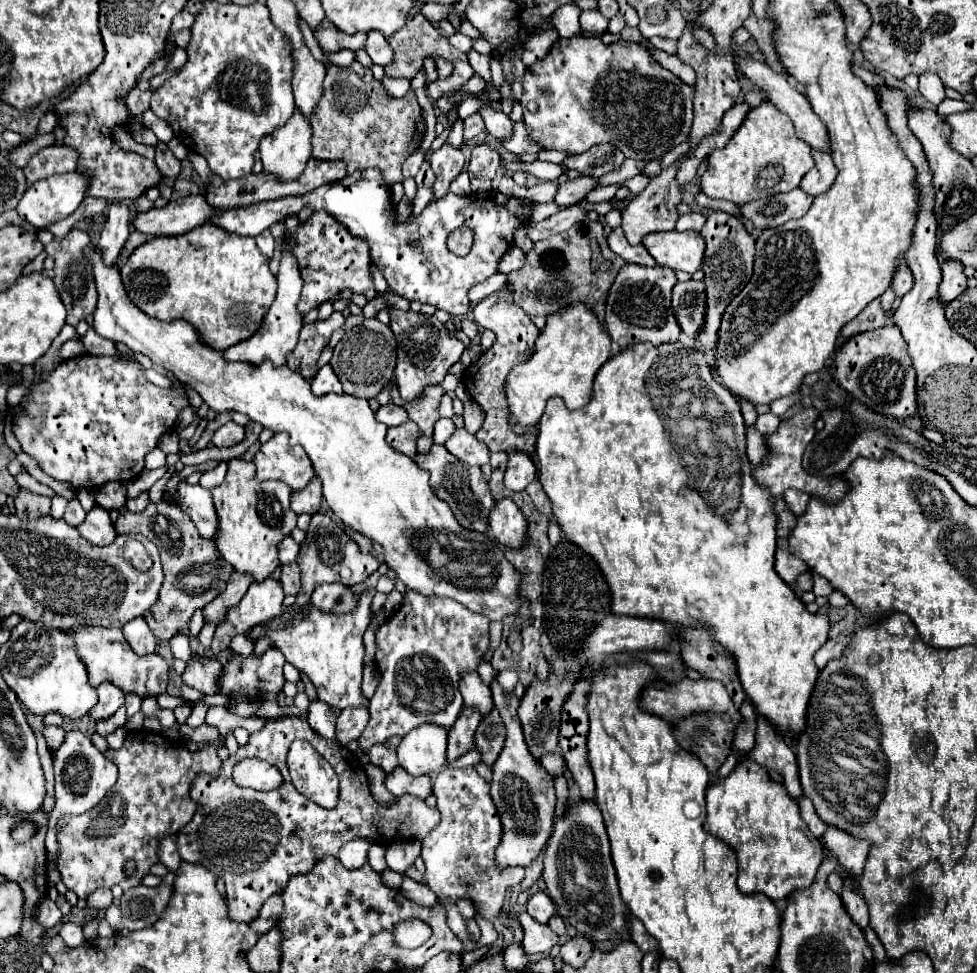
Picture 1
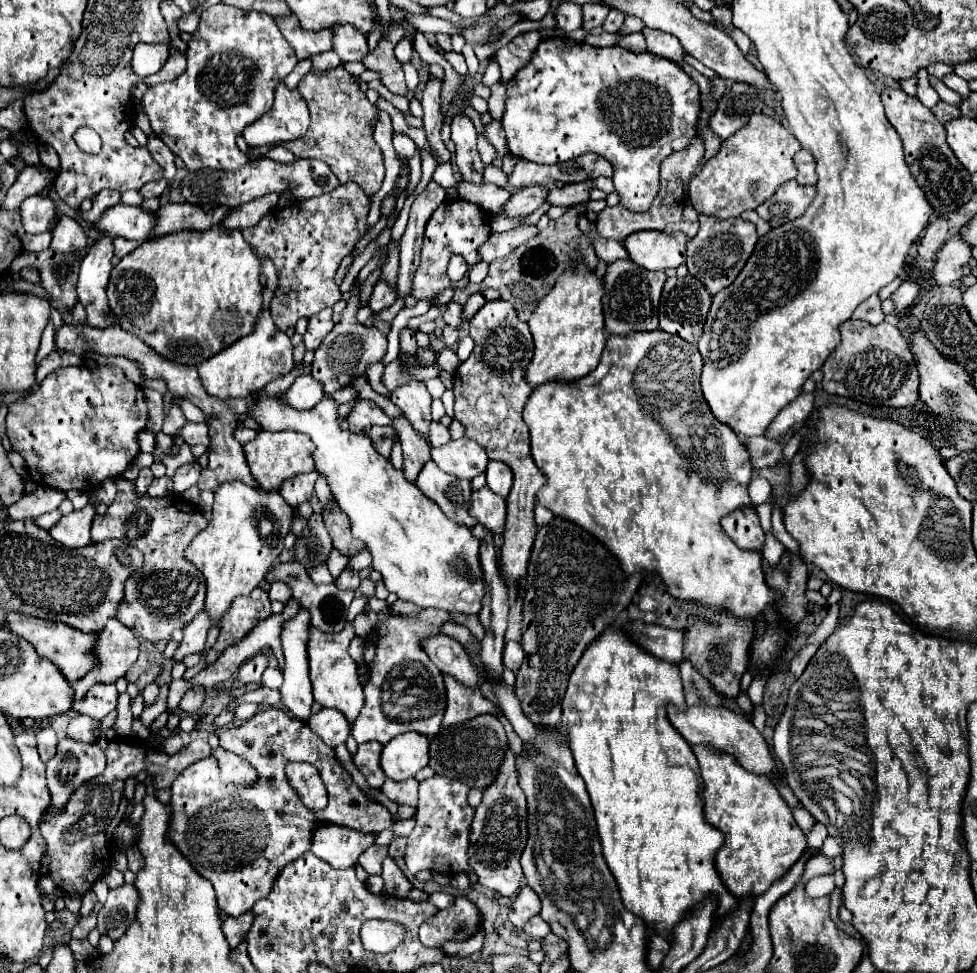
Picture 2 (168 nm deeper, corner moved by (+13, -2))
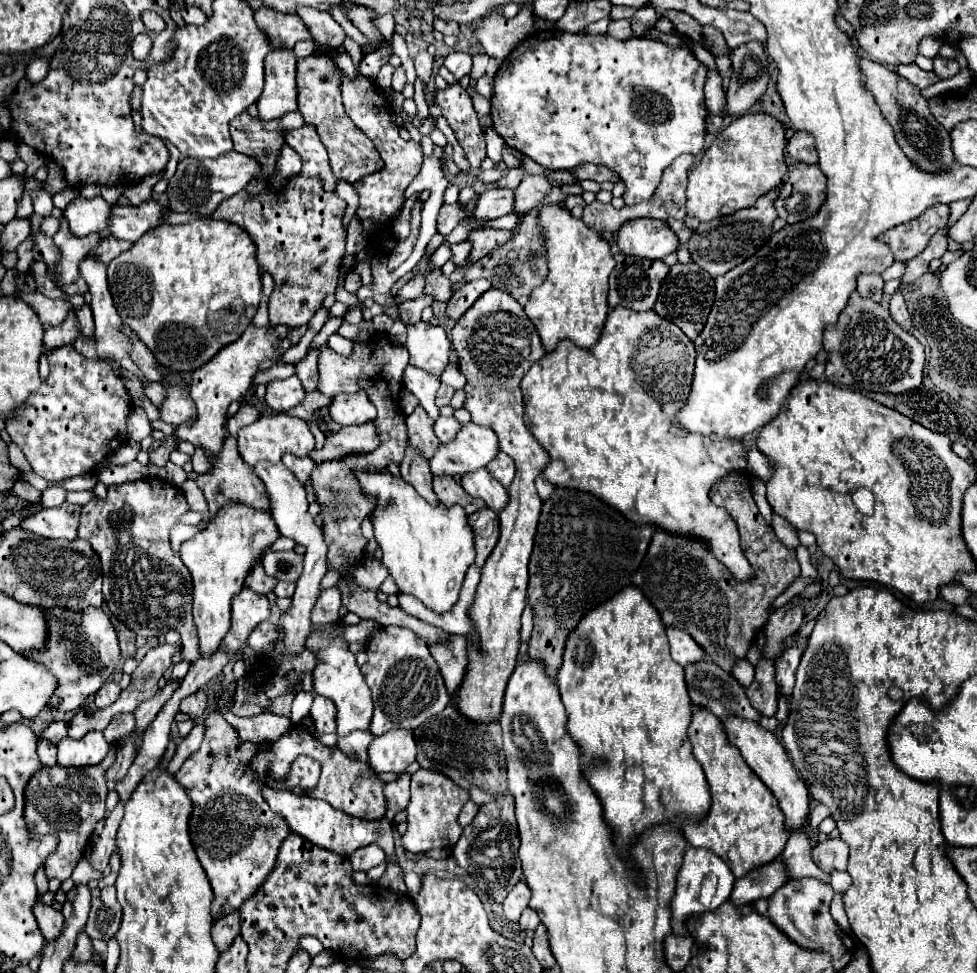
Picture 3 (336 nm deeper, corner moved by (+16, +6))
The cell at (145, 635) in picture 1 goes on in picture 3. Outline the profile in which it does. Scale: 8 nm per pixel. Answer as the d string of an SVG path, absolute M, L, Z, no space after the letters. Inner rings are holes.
M54 608L44 612L48 614L48 648L24 656L44 664L60 684L48 706L58 712L74 712L88 696L96 694L120 666L122 652L118 634L102 608L88 608L88 612L64 612L62 608Z

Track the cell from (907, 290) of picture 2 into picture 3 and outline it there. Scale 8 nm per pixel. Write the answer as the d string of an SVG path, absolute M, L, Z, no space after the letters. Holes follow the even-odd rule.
M898 288L898 290L892 294L892 298L890 298L890 314L892 314L892 318L894 318L900 326L904 326L904 328L908 328L908 326L912 324L910 314L908 314L908 310L906 310L904 294L902 294L900 288Z

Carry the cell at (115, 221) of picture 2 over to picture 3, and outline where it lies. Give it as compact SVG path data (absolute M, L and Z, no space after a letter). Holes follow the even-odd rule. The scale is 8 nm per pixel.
M96 196L92 200L76 198L64 210L64 216L68 218L68 224L76 236L88 236L92 232L108 230L110 210L112 210L112 204L108 204L102 196Z

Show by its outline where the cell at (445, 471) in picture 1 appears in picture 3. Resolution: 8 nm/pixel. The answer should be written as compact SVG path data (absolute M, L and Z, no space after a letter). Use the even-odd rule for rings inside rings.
M444 474L444 476L434 476L434 492L440 500L440 504L444 506L454 506L454 504L460 504L468 514L484 508L484 502L482 500L474 500L470 498L464 488L454 480L454 476L450 474Z

